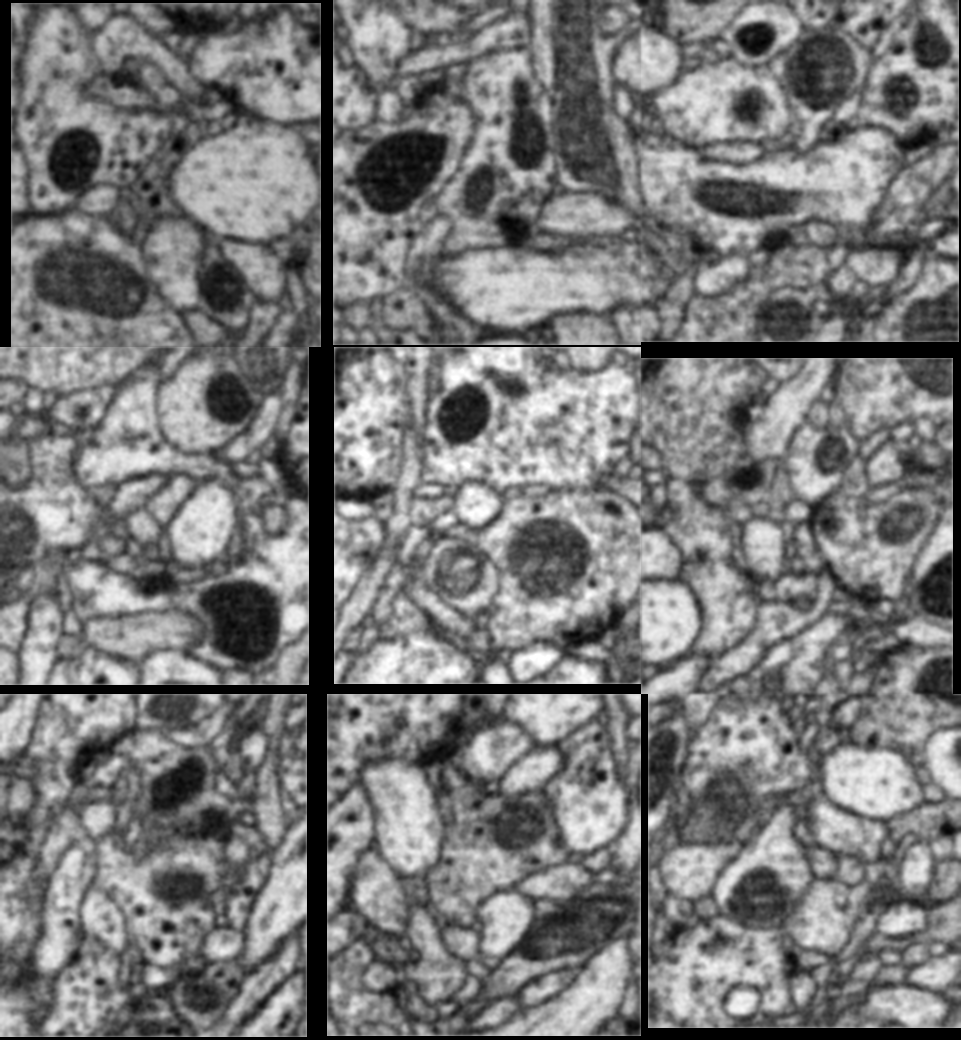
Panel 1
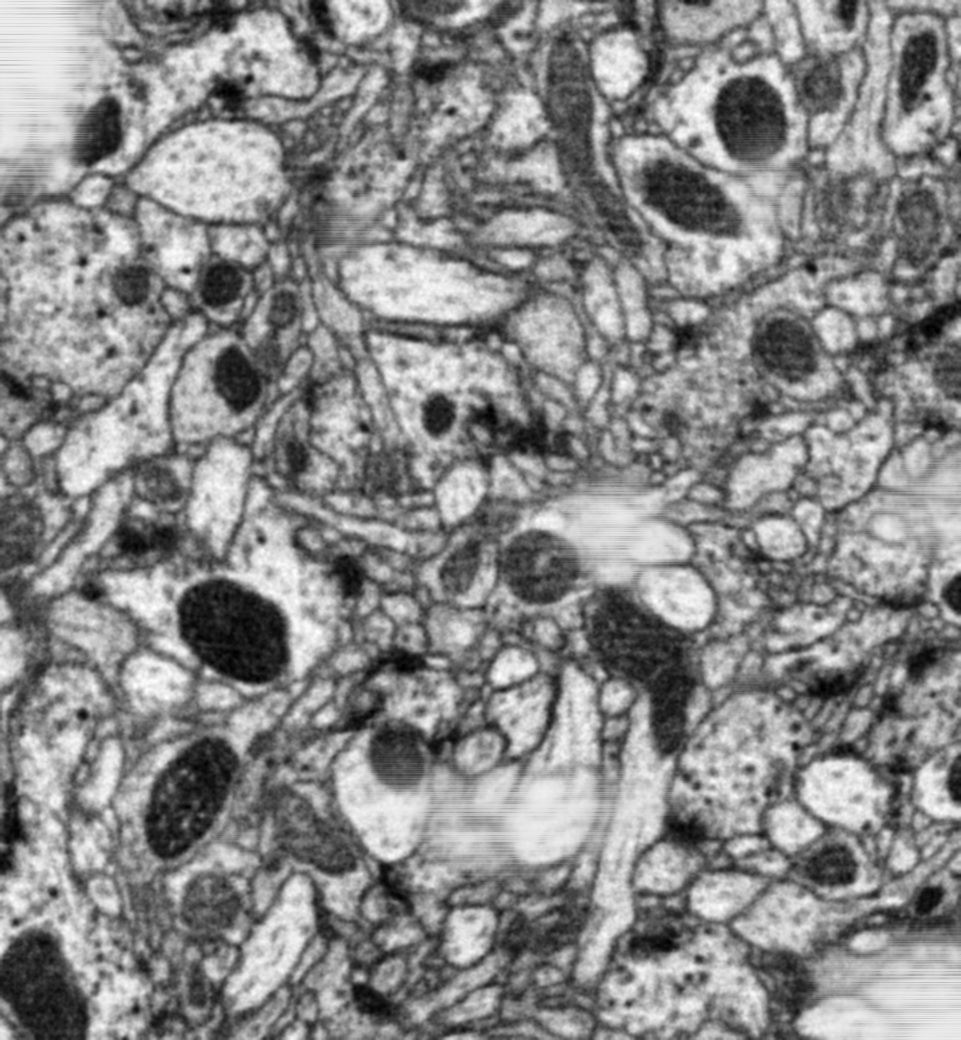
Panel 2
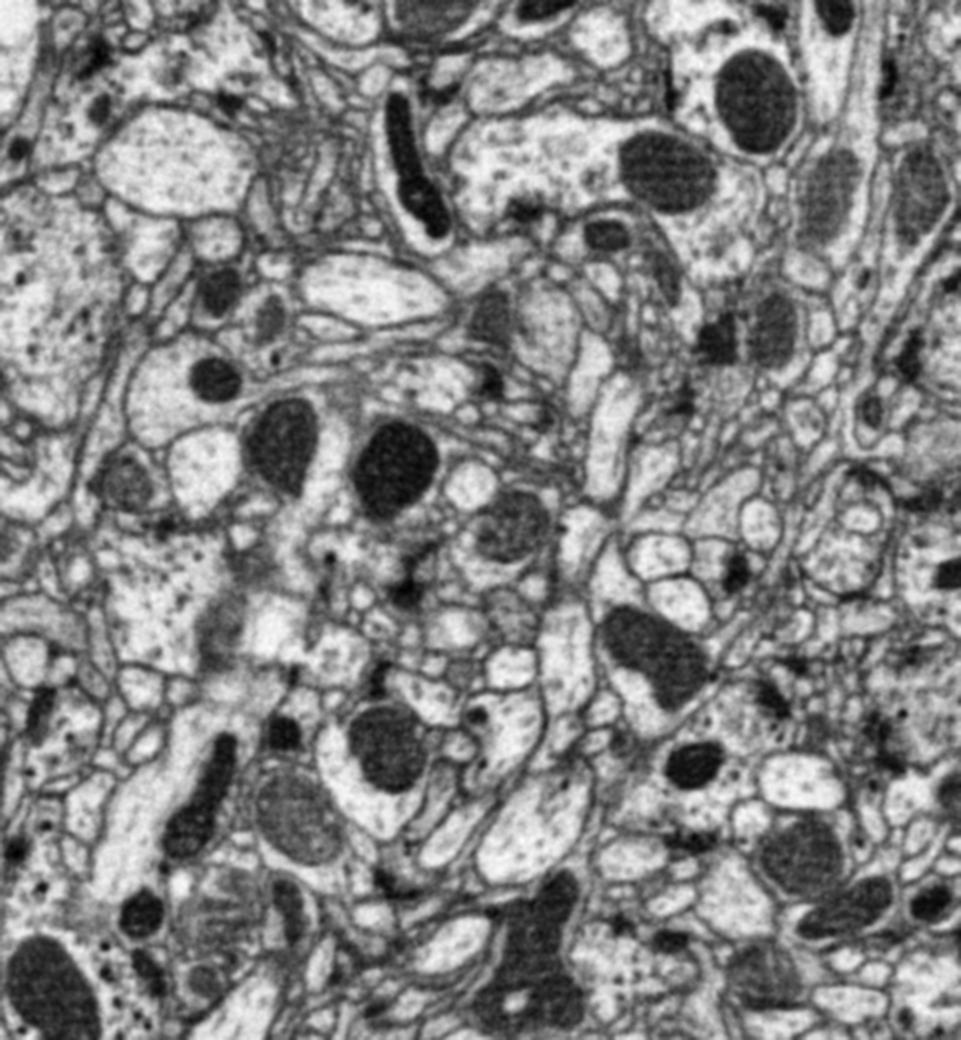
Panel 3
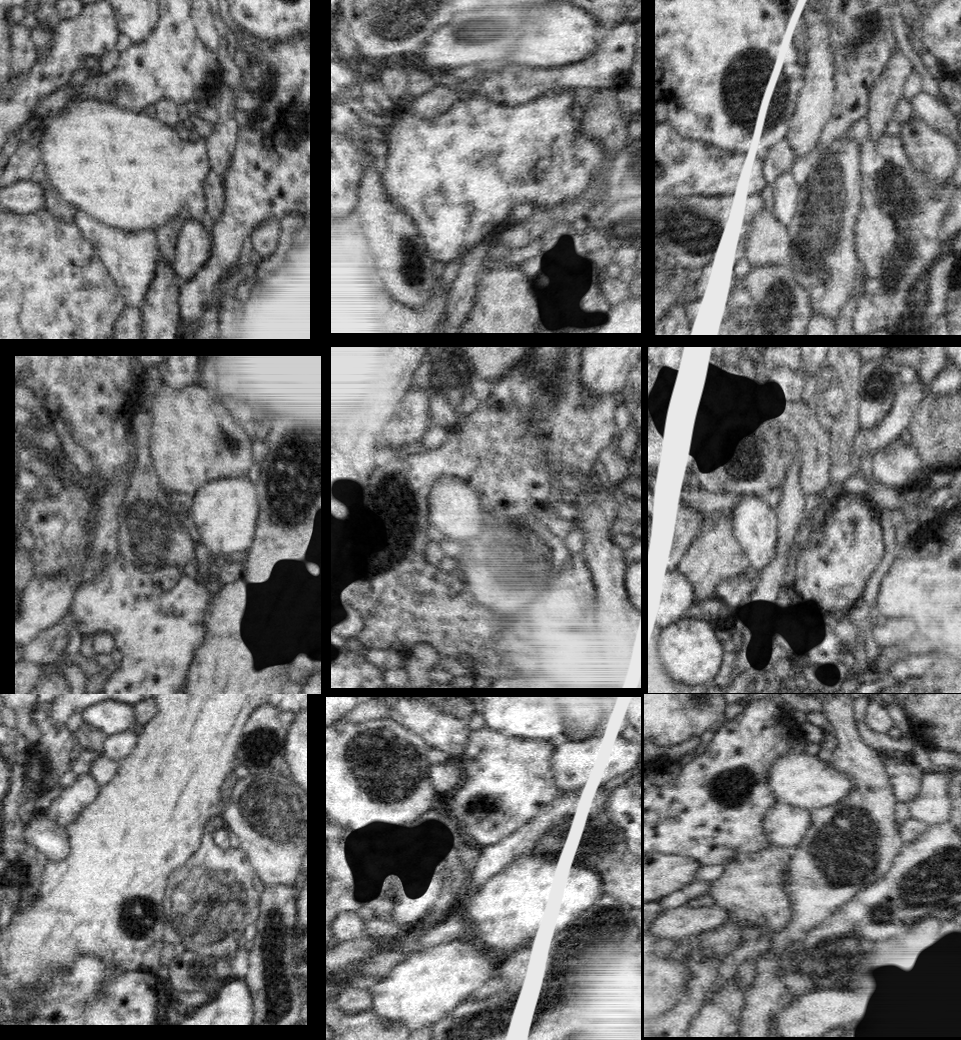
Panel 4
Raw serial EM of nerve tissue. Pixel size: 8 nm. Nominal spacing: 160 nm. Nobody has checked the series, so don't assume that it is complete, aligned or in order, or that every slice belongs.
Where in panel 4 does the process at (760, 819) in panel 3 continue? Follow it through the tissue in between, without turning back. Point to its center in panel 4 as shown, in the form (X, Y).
(783, 824)

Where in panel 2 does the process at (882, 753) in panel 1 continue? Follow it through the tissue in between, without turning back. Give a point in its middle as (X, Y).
(837, 788)

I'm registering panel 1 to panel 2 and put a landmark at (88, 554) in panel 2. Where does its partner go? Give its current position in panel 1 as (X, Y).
(81, 562)

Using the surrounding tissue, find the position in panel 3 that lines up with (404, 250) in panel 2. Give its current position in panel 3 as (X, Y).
(413, 260)

